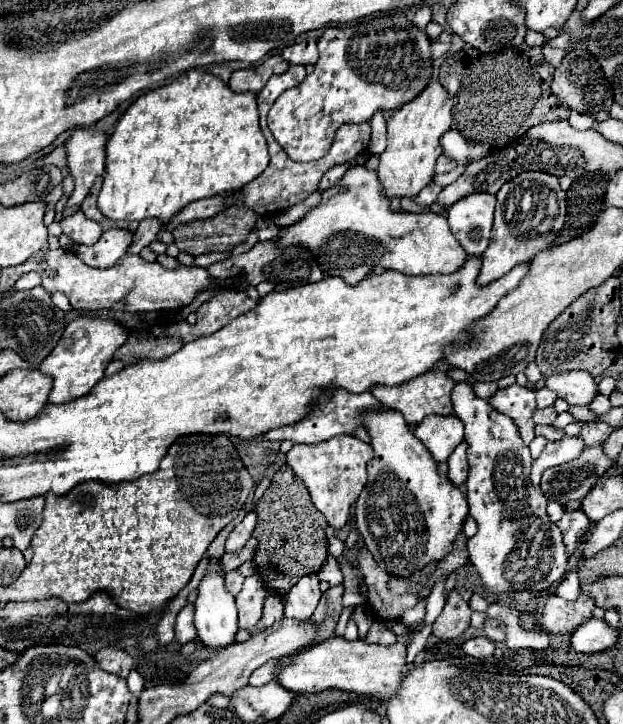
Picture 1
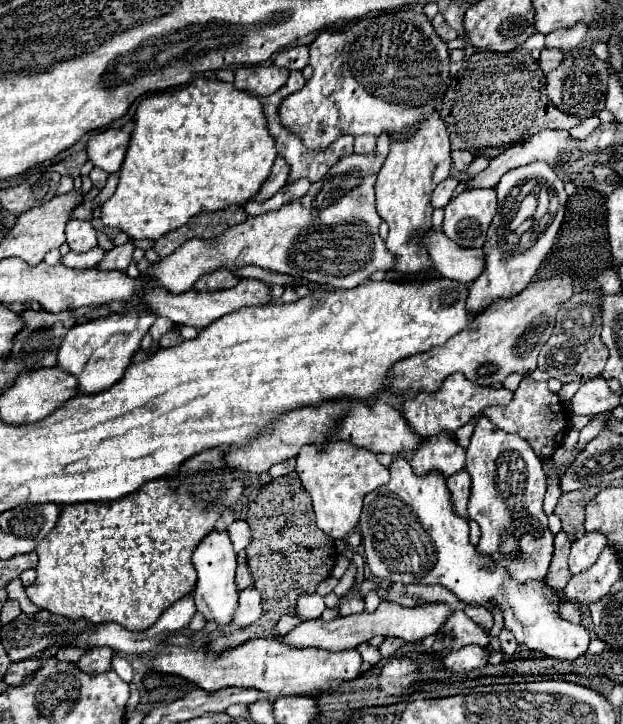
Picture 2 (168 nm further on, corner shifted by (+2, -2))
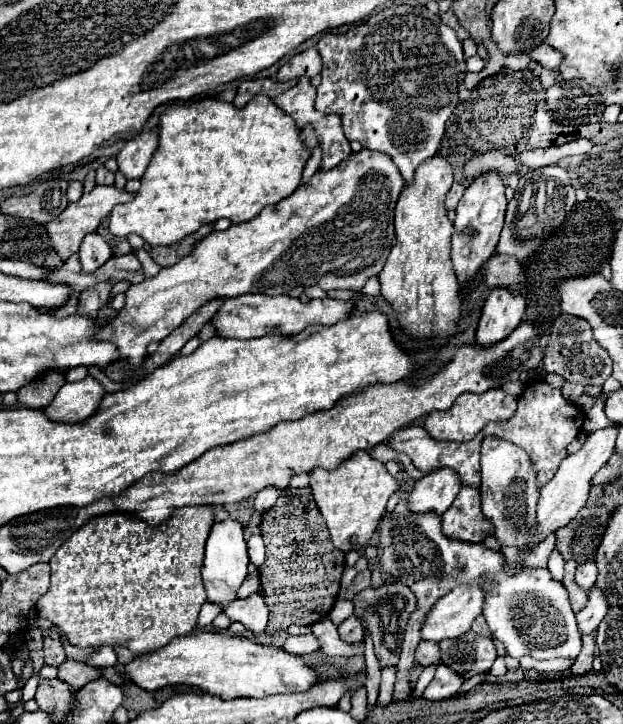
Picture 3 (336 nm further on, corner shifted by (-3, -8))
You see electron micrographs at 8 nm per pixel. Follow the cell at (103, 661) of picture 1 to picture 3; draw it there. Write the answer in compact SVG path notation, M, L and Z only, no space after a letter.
M67 660L59 666L59 680L69 684L73 690L79 690L87 682L93 682L99 678L99 668L91 668L85 662Z

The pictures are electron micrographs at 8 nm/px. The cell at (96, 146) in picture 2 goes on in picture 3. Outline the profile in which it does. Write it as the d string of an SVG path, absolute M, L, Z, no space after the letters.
M149 130L141 132L139 138L133 138L125 144L125 148L117 154L119 170L131 180L131 178L141 178L159 146L157 142L159 130Z

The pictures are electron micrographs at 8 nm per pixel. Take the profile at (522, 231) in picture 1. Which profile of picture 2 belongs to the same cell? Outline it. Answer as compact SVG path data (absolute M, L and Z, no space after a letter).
M534 162L524 168L510 170L498 182L496 192L498 210L482 248L486 266L478 280L470 284L466 302L472 312L482 312L494 300L514 296L516 292L522 292L526 284L530 284L542 260L552 250L566 212L568 196L564 192L564 182L544 162Z

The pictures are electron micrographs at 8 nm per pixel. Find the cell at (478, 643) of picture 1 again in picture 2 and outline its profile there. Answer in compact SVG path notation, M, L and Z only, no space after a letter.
M468 646L468 648L460 648L452 654L448 654L442 660L444 668L450 668L454 672L462 672L462 670L474 670L480 668L484 664L488 664L488 652L486 648L478 648L478 646Z

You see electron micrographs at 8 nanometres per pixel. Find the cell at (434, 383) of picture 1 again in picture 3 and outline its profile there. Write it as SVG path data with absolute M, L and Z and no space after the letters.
M489 388L483 394L461 394L455 404L447 412L431 412L425 420L425 430L435 440L451 440L451 442L469 442L475 438L489 422L495 420L507 420L517 410L517 398L511 394L505 394L501 388Z

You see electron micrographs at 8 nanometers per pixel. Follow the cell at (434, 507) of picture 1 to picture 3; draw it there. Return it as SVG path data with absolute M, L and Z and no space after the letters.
M401 500L393 514L385 514L379 522L379 552L381 568L407 584L415 598L417 610L409 616L403 650L397 664L397 680L393 690L395 702L411 698L411 670L415 664L415 648L421 642L421 626L433 604L459 584L479 580L485 588L483 616L487 618L493 638L501 640L507 654L525 654L537 660L567 656L575 658L581 650L581 634L577 630L575 614L571 610L567 590L561 582L553 580L547 568L527 568L515 576L503 570L503 556L491 552L483 544L467 544L449 540L441 532L441 518L433 512L409 512L407 502Z

